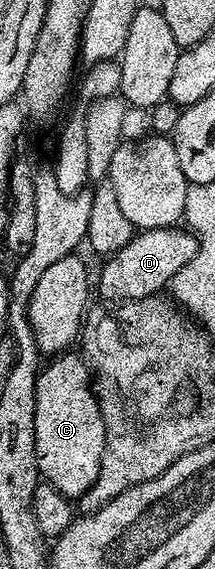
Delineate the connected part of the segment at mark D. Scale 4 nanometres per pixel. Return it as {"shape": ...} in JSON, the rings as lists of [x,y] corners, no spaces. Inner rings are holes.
{"shape":[[[160,227],[135,232],[133,239],[118,253],[105,258],[106,266],[96,273],[96,293],[106,301],[115,303],[144,300],[161,294],[170,280],[198,254],[198,238],[186,227]]]}

